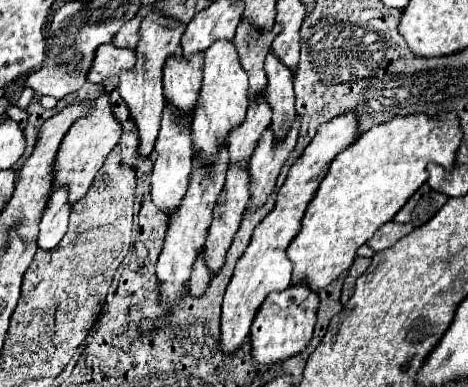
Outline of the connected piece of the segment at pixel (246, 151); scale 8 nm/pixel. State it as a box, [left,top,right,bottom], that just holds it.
[227,95,271,165]

